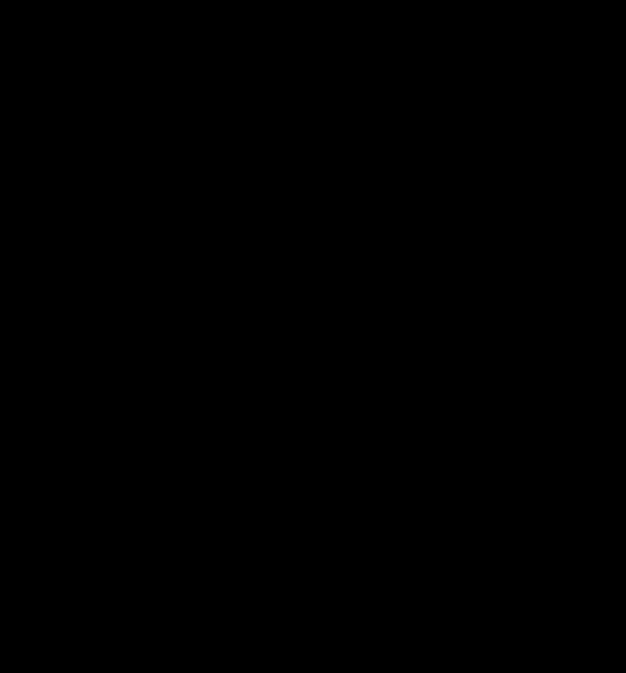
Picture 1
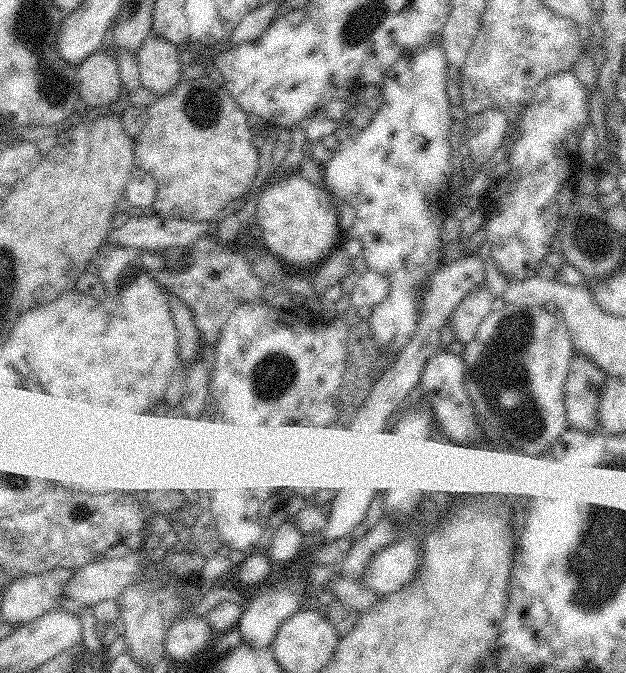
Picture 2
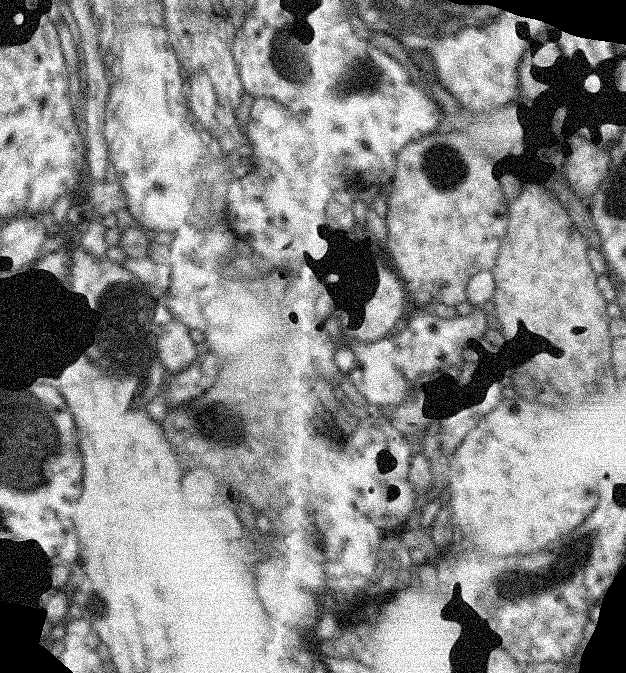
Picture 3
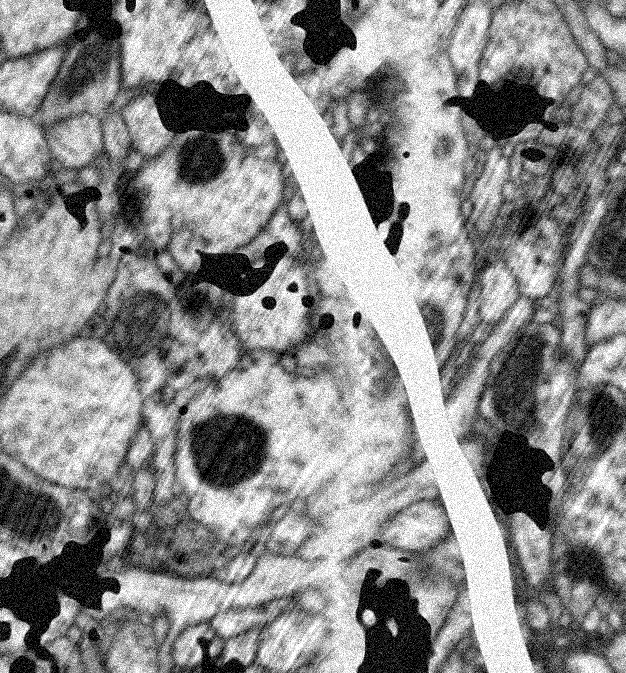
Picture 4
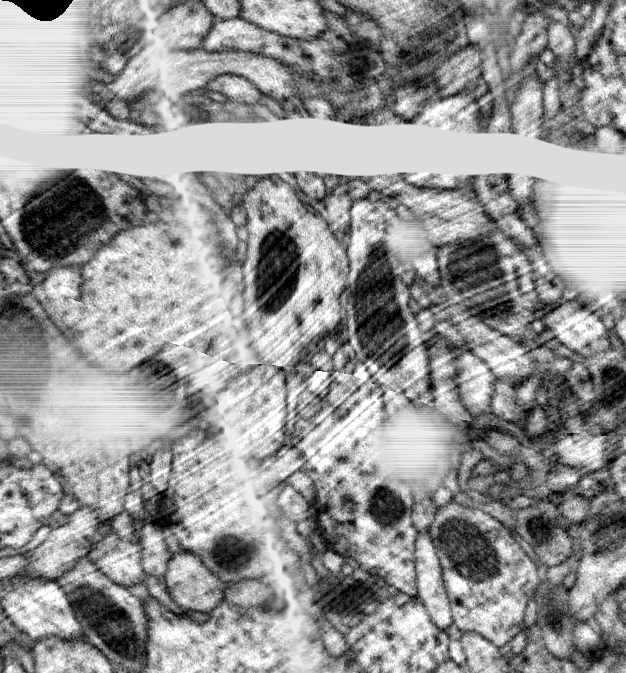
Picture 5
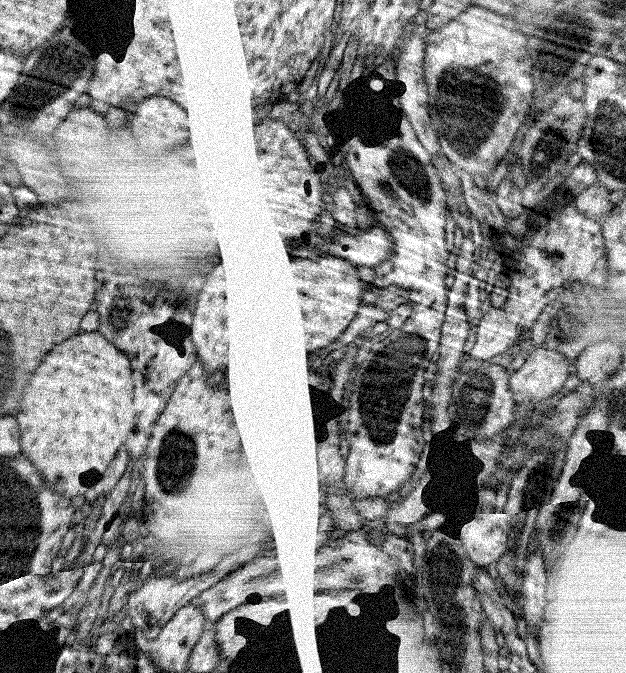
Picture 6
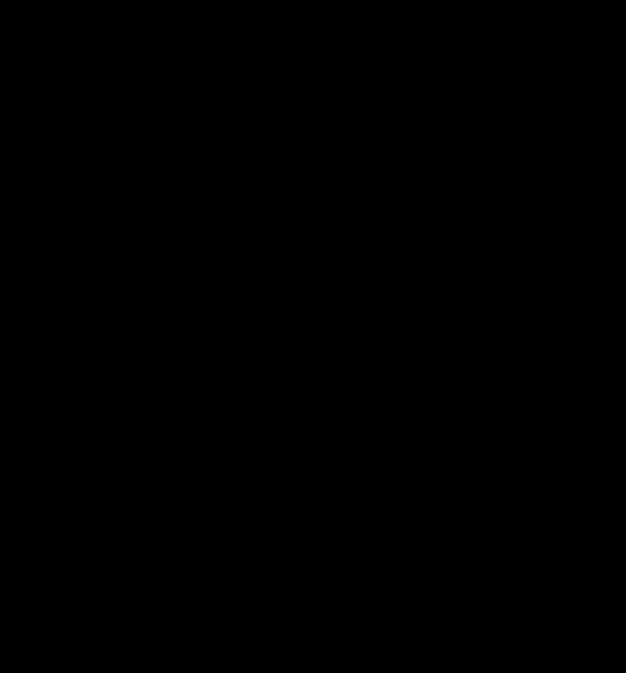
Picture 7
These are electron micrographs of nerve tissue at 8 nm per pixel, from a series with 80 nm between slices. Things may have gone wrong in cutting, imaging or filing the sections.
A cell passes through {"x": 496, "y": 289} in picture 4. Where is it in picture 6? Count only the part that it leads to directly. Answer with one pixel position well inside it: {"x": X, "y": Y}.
{"x": 473, "y": 310}

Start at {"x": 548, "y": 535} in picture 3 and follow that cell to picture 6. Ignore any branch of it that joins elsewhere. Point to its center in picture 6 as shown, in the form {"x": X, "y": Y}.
{"x": 83, "y": 408}

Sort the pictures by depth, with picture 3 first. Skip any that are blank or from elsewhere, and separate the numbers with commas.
3, 2, 4, 5, 6

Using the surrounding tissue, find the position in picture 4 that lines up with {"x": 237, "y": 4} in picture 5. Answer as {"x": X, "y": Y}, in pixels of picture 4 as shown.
{"x": 250, "y": 650}

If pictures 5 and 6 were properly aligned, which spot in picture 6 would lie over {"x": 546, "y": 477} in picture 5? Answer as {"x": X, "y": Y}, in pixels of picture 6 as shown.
{"x": 547, "y": 212}

